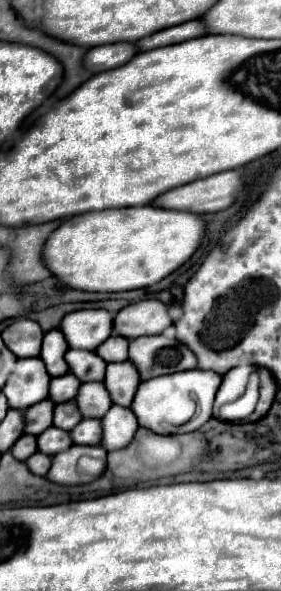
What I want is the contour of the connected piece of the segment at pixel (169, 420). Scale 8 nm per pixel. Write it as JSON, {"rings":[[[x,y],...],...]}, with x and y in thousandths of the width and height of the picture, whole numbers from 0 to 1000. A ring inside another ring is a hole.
{"rings":[[[673,624],[644,631],[609,631],[587,638],[544,638],[530,645],[509,645],[495,651],[488,672],[473,675],[473,699],[488,699],[495,719],[516,726],[537,726],[566,736],[616,736],[616,733],[673,733],[701,729],[715,719],[730,719],[758,706],[758,675],[786,651],[786,635],[765,628],[722,628],[722,624]],[[687,679],[687,702],[673,712],[658,712],[658,685]]]}

